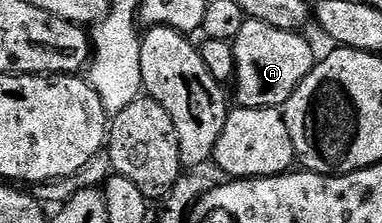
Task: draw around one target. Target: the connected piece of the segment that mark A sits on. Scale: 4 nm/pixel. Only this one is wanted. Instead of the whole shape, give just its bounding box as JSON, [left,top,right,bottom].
[231,18,317,107]

